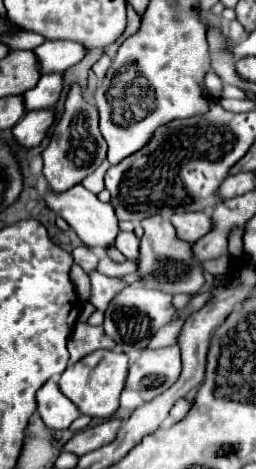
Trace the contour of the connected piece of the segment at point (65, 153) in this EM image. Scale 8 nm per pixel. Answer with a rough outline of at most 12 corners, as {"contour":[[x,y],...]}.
{"contour":[[70,86],[44,178],[54,192],[106,160],[98,108]]}

